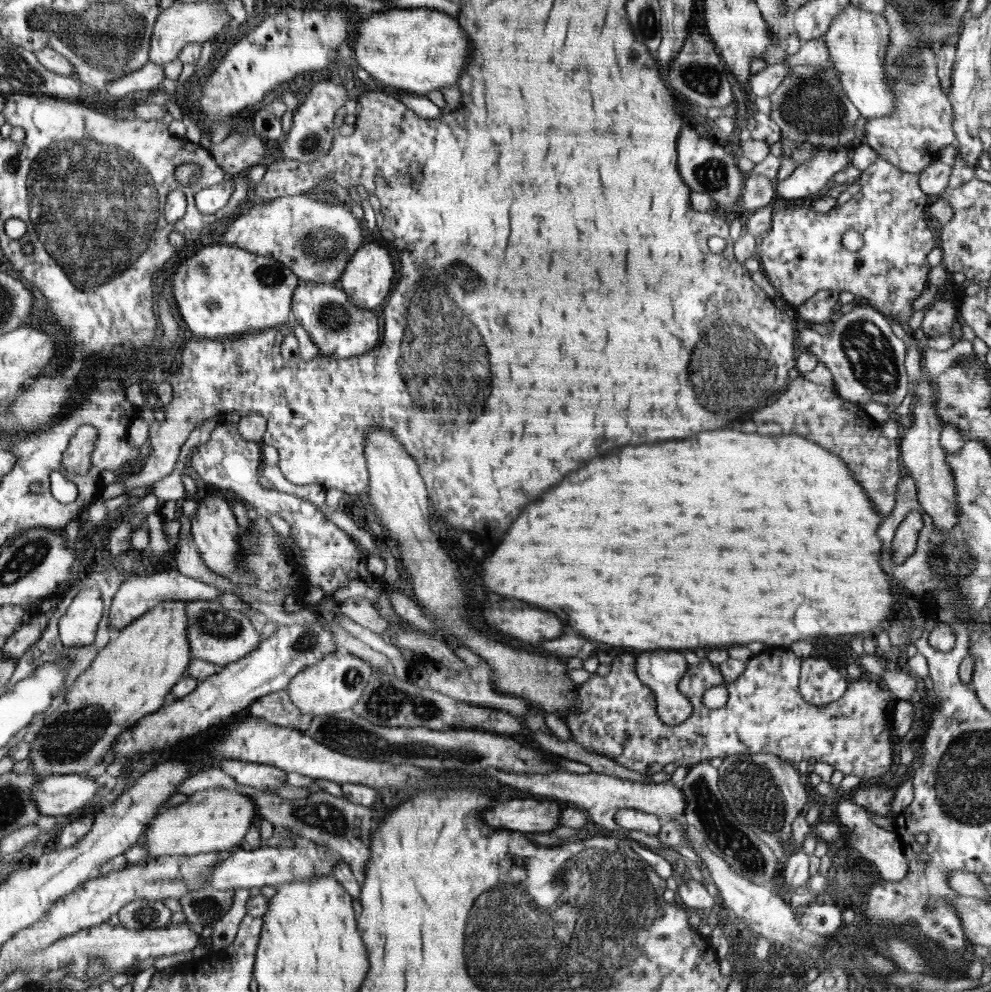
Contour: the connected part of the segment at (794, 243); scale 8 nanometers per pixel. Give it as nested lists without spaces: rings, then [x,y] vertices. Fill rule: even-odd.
[[[882,158],[866,167],[857,182],[860,192],[826,214],[815,212],[813,207],[787,207],[774,212],[770,232],[758,241],[756,257],[770,284],[792,310],[803,305],[818,290],[848,291],[858,296],[856,302],[861,306],[874,308],[884,317],[906,326],[913,316],[912,302],[930,285],[927,274],[931,266],[926,255],[938,246],[934,232],[926,223],[926,209],[931,200],[920,190],[918,175],[908,174]],[[848,230],[854,230],[862,237],[862,248],[858,252],[849,252],[842,246],[842,237]]]

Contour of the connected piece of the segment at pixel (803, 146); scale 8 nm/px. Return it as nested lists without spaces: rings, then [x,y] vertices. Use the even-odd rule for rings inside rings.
[[[830,60],[827,67],[819,69],[812,65],[794,65],[789,70],[789,75],[769,97],[769,117],[781,130],[781,158],[793,158],[797,164],[802,165],[822,149],[838,149],[857,143],[855,126],[861,112],[845,93],[837,70]]]

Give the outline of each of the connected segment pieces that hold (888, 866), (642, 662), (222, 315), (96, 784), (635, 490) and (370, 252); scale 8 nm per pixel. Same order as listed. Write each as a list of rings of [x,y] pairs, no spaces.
[[[844,799],[834,812],[842,824],[842,835],[846,838],[853,848],[861,852],[864,858],[877,866],[880,875],[886,881],[898,882],[902,880],[909,872],[909,864],[904,854],[903,844],[898,833],[889,832],[882,827],[878,827],[871,819],[868,819],[868,813],[864,808],[856,806]]]
[[[646,652],[640,654],[636,660],[636,673],[638,679],[648,686],[655,695],[657,704],[656,714],[666,726],[678,726],[692,715],[692,703],[688,697],[684,697],[678,686],[684,674],[689,670],[688,663],[680,652]]]
[[[222,244],[219,246],[206,246],[188,258],[175,273],[174,298],[178,310],[188,324],[190,332],[200,338],[226,338],[236,334],[245,336],[253,332],[262,332],[266,329],[279,328],[290,318],[290,300],[298,286],[296,273],[279,259],[265,257],[264,255],[250,254],[246,250]]]
[[[86,772],[38,777],[32,789],[32,800],[39,813],[66,816],[88,805],[100,792],[102,782],[88,777]]]
[[[712,430],[676,442],[654,446],[626,446],[620,448],[616,454],[594,458],[584,468],[564,478],[560,486],[556,486],[556,490],[548,490],[548,494],[540,498],[540,502],[532,502],[532,506],[524,510],[524,518],[520,518],[520,522],[516,522],[516,526],[508,530],[508,534],[500,542],[500,548],[496,548],[482,564],[482,580],[496,594],[514,596],[554,614],[560,614],[560,618],[568,624],[566,634],[570,630],[576,630],[590,640],[636,650],[696,650],[702,646],[734,646],[750,642],[764,642],[768,647],[774,644],[776,647],[790,646],[796,640],[814,638],[814,634],[850,634],[855,637],[861,636],[862,632],[872,632],[876,626],[888,624],[897,614],[892,616],[892,612],[895,612],[892,608],[896,606],[896,594],[890,588],[890,576],[884,574],[880,568],[882,544],[876,530],[880,528],[883,516],[840,457],[800,435],[789,431],[783,434],[784,436],[760,435],[757,432],[748,434],[734,430]]]
[[[372,240],[365,243],[364,247],[357,250],[356,254],[350,259],[341,277],[340,284],[355,306],[362,308],[362,310],[373,311],[386,300],[386,296],[392,288],[392,280],[396,276],[394,270],[396,268],[392,264],[392,254],[388,252],[388,248],[384,244],[378,244],[378,240]]]

